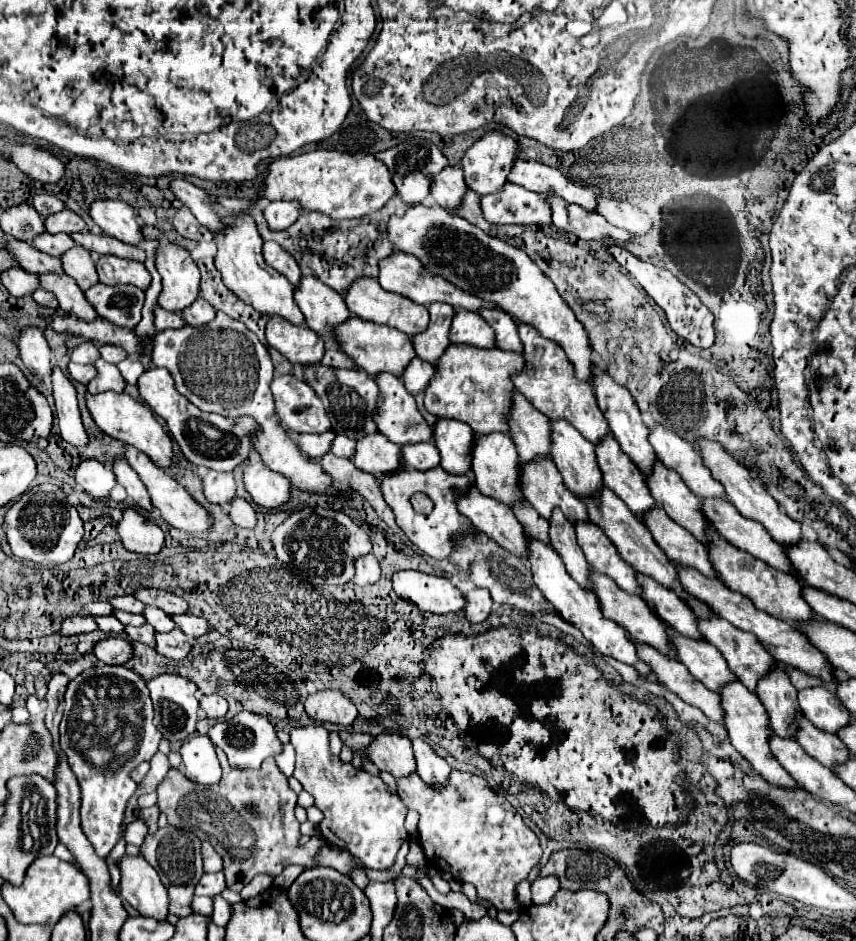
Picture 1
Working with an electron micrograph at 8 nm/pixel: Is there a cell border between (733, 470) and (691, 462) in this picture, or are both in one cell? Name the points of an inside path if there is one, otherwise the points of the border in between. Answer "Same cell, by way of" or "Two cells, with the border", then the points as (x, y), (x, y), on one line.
Two cells, with the border (697, 447), (698, 450), (700, 450), (701, 452), (702, 462), (711, 470), (713, 477), (725, 488), (727, 500)

